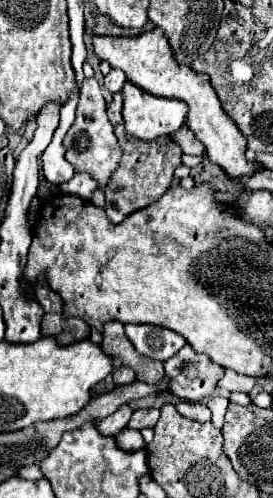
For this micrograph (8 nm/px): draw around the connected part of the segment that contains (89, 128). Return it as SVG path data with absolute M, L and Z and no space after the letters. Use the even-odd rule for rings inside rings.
M94 77L84 79L84 83L80 87L76 121L64 137L64 147L66 147L66 159L74 165L76 173L88 173L98 183L100 189L110 185L114 171L120 167L122 147L118 145L118 139L114 135L114 127L110 125L110 121L106 117L106 103L100 93L100 85Z

